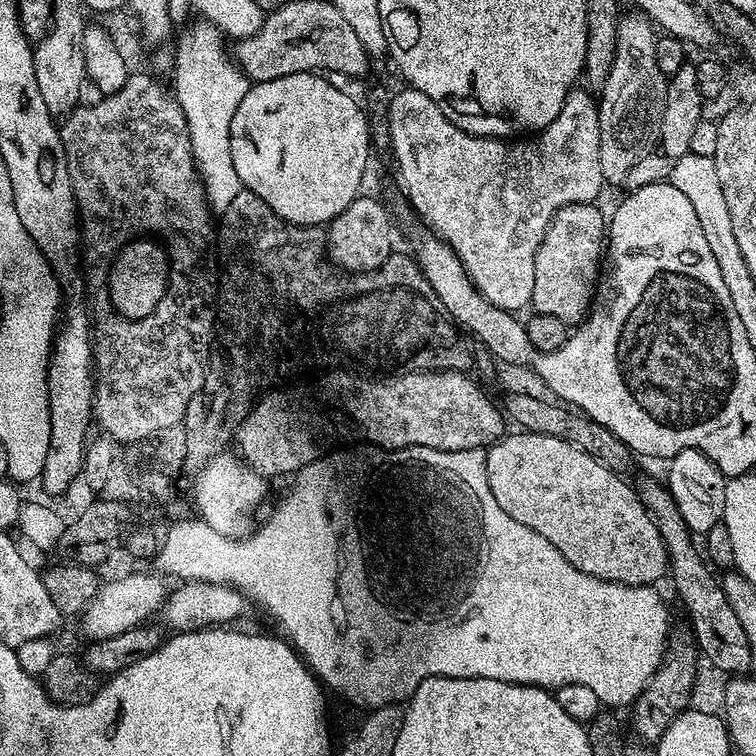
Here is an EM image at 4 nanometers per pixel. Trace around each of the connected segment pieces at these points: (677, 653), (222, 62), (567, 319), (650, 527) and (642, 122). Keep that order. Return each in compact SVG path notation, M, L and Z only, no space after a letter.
M684 626L671 633L668 638L667 645L664 649L664 658L660 662L660 668L652 680L644 688L644 693L630 705L632 712L632 728L637 732L639 739L643 743L654 746L662 738L662 734L666 734L666 726L670 726L670 722L674 722L674 718L678 718L678 714L685 711L693 703L692 691L696 688L696 656L698 660L698 647L696 638L692 633L691 627Z
M208 22L194 23L179 42L174 52L175 76L174 95L186 118L196 171L204 184L209 209L219 214L242 190L238 170L234 170L234 157L230 155L230 122L238 102L246 98L250 81L229 53L227 56L221 34Z
M595 203L567 204L558 210L535 258L531 307L539 314L550 314L550 318L562 318L562 322L569 326L584 323L593 307L598 281L602 276L602 257L606 252L606 216L596 207Z
M523 430L514 432L514 435L512 433L505 435L502 440L491 445L487 449L485 460L487 462L487 480L490 482L491 493L494 494L494 498L497 499L502 510L506 511L506 514L509 514L516 522L520 522L536 533L542 534L576 569L582 570L588 576L624 585L652 586L663 575L665 577L668 567L668 554L665 550L665 544L662 542L661 534L658 532L656 521L646 510L635 487L633 485L631 487L624 481L624 478L619 473L610 471L600 460L594 459L592 455L586 454L585 451L578 450L576 446L564 439L554 438L552 435L538 435Z
M625 15L618 26L616 57L610 78L598 98L600 157L605 185L627 185L630 170L652 151L660 134L660 123L666 106L669 77L658 70L656 42L658 32L643 15Z

